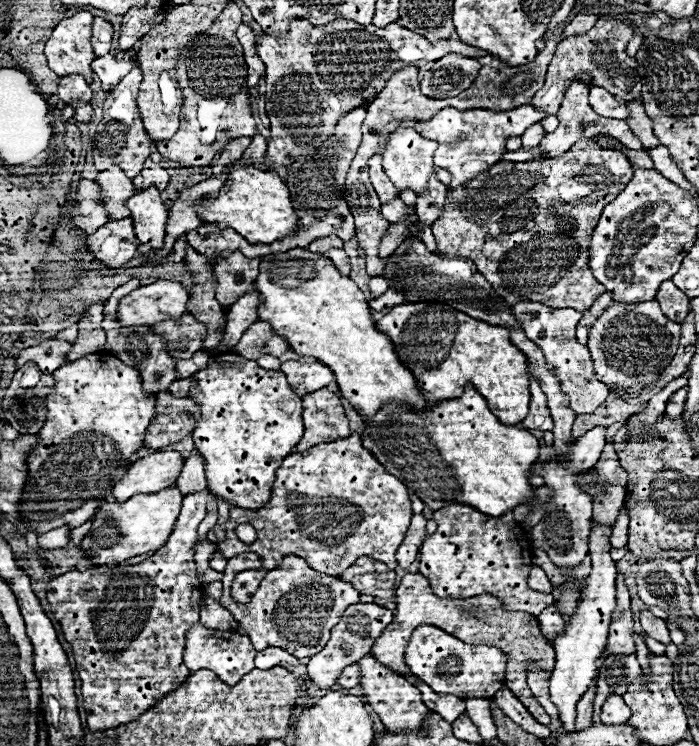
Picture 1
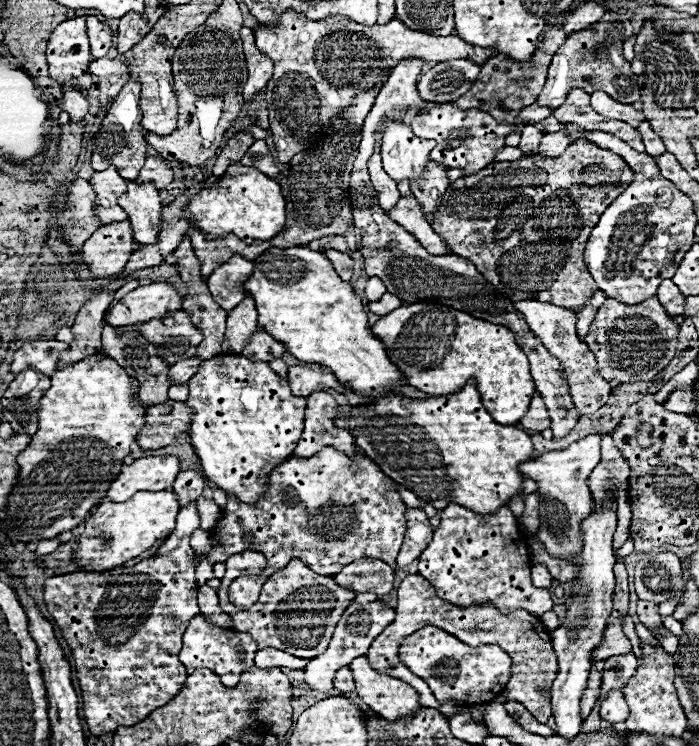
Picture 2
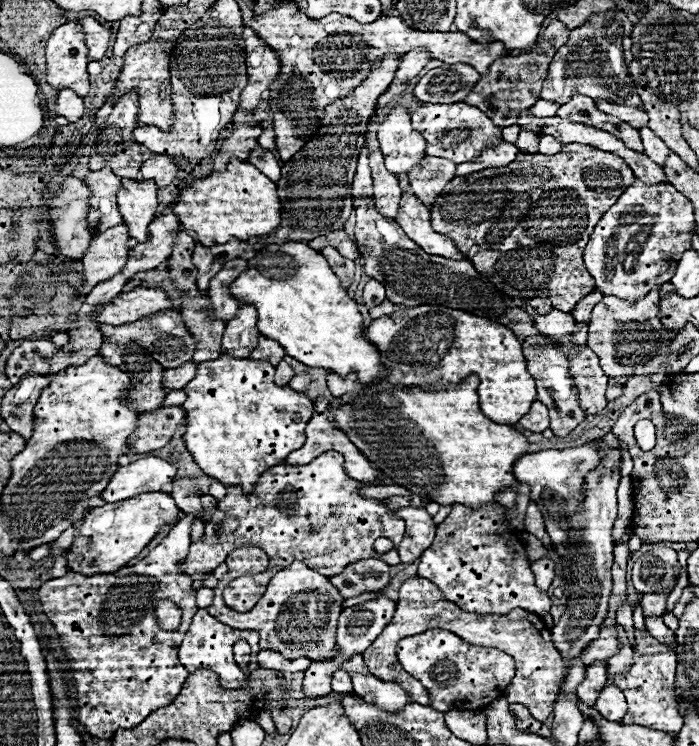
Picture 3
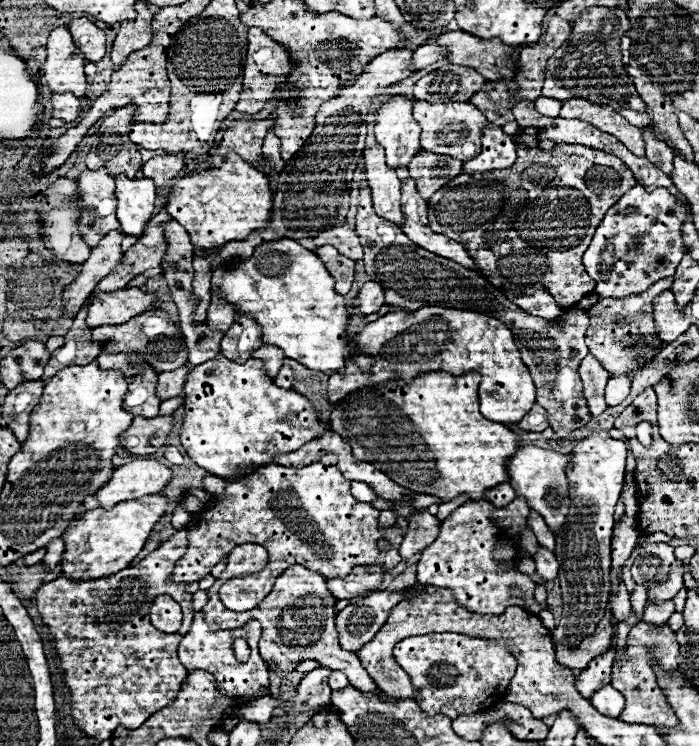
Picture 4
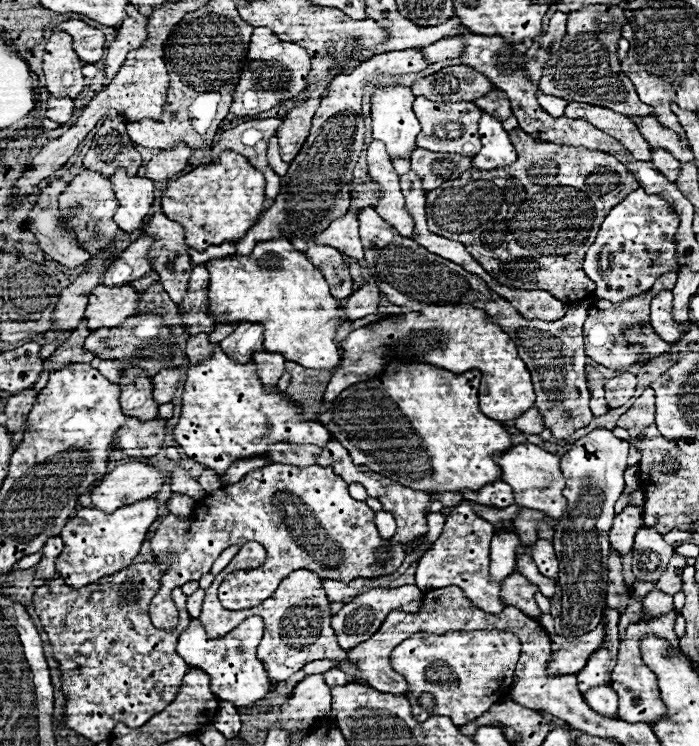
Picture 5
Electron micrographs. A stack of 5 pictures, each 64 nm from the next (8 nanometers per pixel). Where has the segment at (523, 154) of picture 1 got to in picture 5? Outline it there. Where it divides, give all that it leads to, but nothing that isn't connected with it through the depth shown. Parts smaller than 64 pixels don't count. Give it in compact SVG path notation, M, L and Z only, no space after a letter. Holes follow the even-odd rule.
M482 112L478 124L482 134L482 150L474 158L474 168L492 170L512 164L516 160L516 150L510 144L508 132L502 128L502 124L486 112Z

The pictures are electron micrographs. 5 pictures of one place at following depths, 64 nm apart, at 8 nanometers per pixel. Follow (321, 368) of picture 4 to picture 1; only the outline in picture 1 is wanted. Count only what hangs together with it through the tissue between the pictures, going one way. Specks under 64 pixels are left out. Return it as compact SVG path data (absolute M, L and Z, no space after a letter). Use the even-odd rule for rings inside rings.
M304 248L272 252L264 256L260 262L260 274L254 280L254 290L258 292L260 298L260 306L258 306L260 320L268 322L278 336L284 336L296 354L304 358L316 358L324 366L328 366L336 374L336 382L342 396L348 398L348 402L356 408L358 414L372 418L384 402L392 402L392 400L406 402L418 410L424 408L426 400L420 398L422 390L416 386L414 374L400 364L400 360L394 354L394 346L390 338L376 330L364 294L350 278L342 276L334 268L332 260Z

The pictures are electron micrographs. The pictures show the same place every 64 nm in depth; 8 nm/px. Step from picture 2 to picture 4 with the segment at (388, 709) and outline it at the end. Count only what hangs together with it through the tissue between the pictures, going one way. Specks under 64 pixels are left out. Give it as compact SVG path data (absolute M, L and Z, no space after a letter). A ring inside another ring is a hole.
M252 542L236 546L228 558L226 570L216 578L214 586L208 588L208 602L202 608L206 624L212 630L220 630L220 628L224 630L224 628L240 628L240 624L246 624L248 620L256 618L262 624L259 653L264 658L264 662L268 664L270 672L276 672L278 676L286 676L288 672L296 670L296 666L302 660L318 660L326 668L342 670L354 688L360 688L362 692L386 696L384 692L380 692L376 688L376 684L372 682L368 672L362 668L360 660L352 652L344 652L340 648L340 644L336 640L336 630L334 630L334 616L336 616L334 604L336 604L336 600L326 588L326 578L320 576L318 572L312 572L312 570L298 566L298 564L294 568L288 568L288 572L284 572L280 578L276 578L276 586L272 588L268 598L264 598L264 602L258 604L256 610L232 612L232 610L226 610L222 606L222 602L218 598L218 590L226 580L230 580L232 576L240 576L240 574L260 572L264 569L264 564L267 563L268 553L264 546L252 544Z

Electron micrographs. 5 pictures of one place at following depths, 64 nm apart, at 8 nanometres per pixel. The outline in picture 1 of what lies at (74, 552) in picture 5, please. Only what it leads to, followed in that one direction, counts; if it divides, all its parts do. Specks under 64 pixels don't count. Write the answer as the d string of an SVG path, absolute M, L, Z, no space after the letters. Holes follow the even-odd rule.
M166 488L164 492L156 494L136 494L126 502L104 502L94 518L92 528L84 536L82 552L88 554L88 558L96 566L106 566L112 562L124 562L128 558L146 554L150 550L158 550L166 544L168 536L174 530L176 516L180 514L182 498L178 488Z

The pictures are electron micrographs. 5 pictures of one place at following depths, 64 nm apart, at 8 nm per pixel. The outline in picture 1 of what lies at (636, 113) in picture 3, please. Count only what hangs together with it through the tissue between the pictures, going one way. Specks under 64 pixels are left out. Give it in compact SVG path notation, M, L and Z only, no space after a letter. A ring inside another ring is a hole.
M600 86L590 88L590 106L594 108L596 114L604 118L616 118L616 120L626 120L630 116L630 110L620 104L610 92L606 92Z

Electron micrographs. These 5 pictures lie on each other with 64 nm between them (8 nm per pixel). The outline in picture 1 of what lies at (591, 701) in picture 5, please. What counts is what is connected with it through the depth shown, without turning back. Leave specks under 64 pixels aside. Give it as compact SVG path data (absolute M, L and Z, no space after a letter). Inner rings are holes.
M612 694L612 696L608 696L608 700L604 702L600 718L602 718L602 724L626 724L630 714L632 714L632 712L630 712L630 708L624 704L622 696Z

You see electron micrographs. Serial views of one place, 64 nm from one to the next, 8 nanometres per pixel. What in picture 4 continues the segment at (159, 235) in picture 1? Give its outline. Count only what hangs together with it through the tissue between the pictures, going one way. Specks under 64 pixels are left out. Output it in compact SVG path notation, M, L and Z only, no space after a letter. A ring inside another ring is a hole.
M126 174L116 176L116 198L118 198L118 212L116 218L124 234L142 236L144 226L148 224L154 202L156 202L156 188L154 180L148 178L126 178Z

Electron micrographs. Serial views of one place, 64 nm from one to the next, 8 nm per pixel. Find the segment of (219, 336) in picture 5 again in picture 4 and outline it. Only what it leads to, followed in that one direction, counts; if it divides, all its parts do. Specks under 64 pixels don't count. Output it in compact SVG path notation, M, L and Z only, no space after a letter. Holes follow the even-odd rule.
M212 292L212 302L210 302L210 308L208 308L208 326L212 330L218 330L222 334L228 332L228 328L232 328L234 324L234 318L236 312L230 304L224 304L214 292Z

